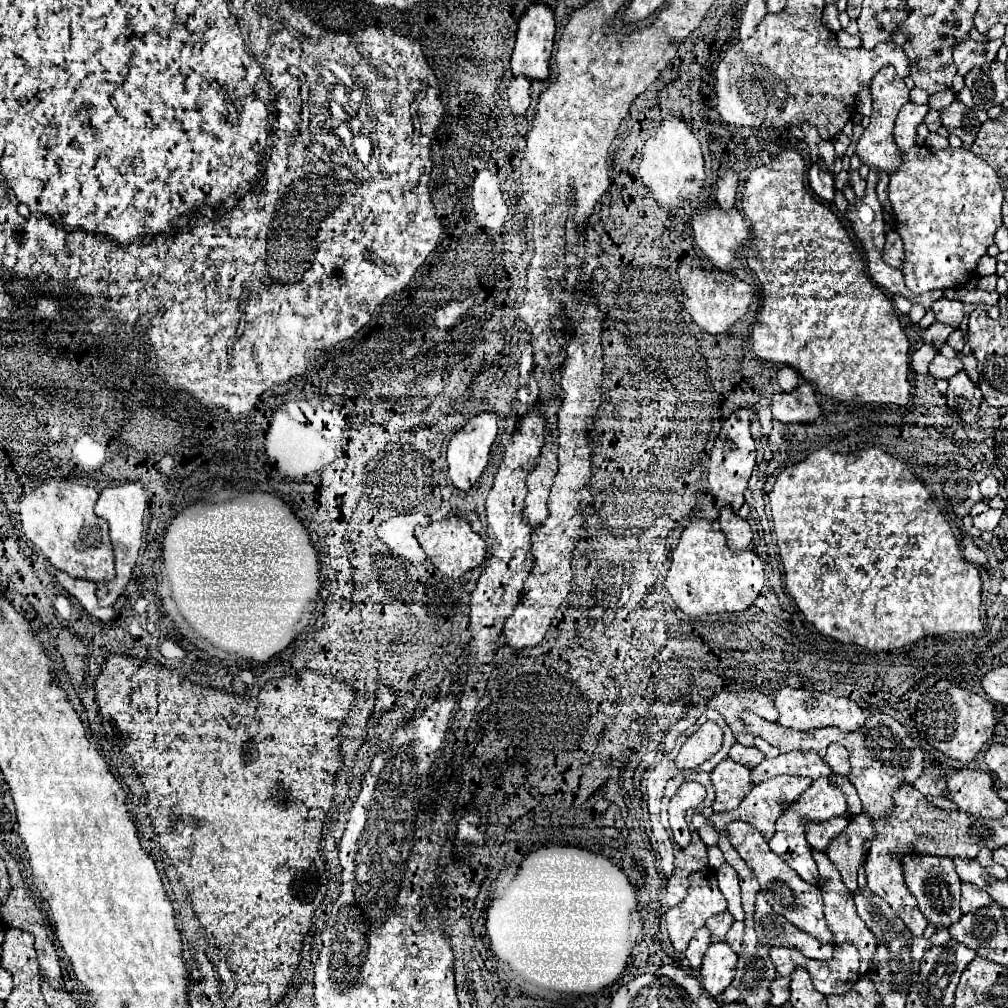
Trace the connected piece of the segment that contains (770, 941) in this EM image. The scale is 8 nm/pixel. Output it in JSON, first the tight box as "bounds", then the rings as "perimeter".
{"bounds":[754,894,834,960],"perimeter":[[[762,894],[756,896],[756,914],[754,914],[754,928],[758,940],[766,946],[794,946],[804,956],[816,960],[830,960],[834,956],[834,944],[820,944],[820,940],[812,938],[804,930],[796,928],[784,916],[776,914],[772,906],[764,900]]]}

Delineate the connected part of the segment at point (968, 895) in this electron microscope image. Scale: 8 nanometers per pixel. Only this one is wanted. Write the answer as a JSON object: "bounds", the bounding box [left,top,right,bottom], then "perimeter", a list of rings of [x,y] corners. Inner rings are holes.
{"bounds":[960,882,994,914],"perimeter":[[[962,882],[962,898],[960,898],[960,908],[964,914],[968,912],[976,912],[978,908],[984,908],[984,906],[990,906],[994,904],[994,900],[990,898],[988,892],[980,890],[978,886],[974,884],[966,884]]]}

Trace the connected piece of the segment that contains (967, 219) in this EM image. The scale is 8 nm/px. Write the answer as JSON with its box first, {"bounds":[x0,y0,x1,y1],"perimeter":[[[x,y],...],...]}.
{"bounds":[890,146,1004,294],"perimeter":[[[912,146],[902,156],[902,168],[890,176],[890,202],[896,214],[896,230],[904,240],[904,260],[902,272],[906,286],[914,294],[924,294],[928,290],[946,290],[960,288],[968,284],[976,272],[978,260],[986,254],[988,246],[994,242],[996,230],[1002,226],[1002,202],[1004,188],[992,166],[988,166],[980,156],[972,154],[966,148],[944,148],[930,150],[926,146]]]}

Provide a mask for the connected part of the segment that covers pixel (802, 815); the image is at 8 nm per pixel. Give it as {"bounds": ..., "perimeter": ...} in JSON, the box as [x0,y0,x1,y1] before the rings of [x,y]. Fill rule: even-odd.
{"bounds":[768,776,848,884],"perimeter":[[[828,776],[824,778],[818,778],[814,780],[814,784],[798,798],[798,802],[794,802],[776,822],[776,834],[774,838],[768,842],[772,852],[776,852],[778,856],[782,856],[792,870],[798,872],[798,876],[810,884],[816,884],[818,882],[818,870],[816,870],[816,862],[812,858],[812,852],[810,852],[810,846],[808,846],[808,840],[806,840],[806,826],[808,822],[826,822],[828,818],[834,818],[834,816],[846,816],[848,814],[848,802],[846,802],[846,796],[844,792],[834,786],[830,782]]]}

